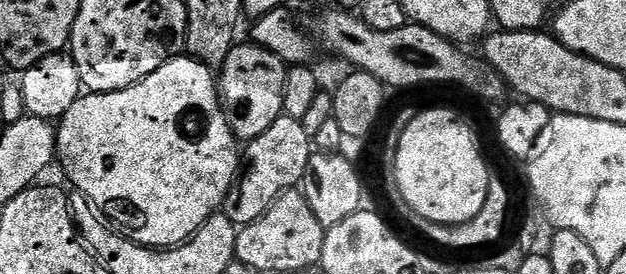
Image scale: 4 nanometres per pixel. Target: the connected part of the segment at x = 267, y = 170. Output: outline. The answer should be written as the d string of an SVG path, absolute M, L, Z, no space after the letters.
M280 115L261 137L250 140L242 148L239 161L239 174L223 202L221 213L237 229L248 227L279 200L286 191L298 188L303 182L303 174L313 154L313 137L305 133L302 119Z

